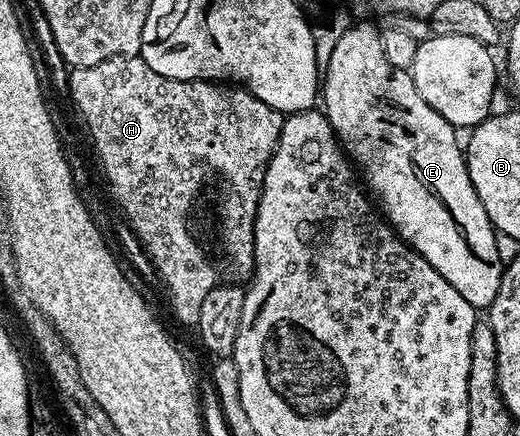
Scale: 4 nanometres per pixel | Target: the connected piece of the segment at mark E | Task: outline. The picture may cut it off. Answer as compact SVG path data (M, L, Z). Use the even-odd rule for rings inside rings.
M353 23L335 43L335 49L331 51L329 64L324 66L323 69L323 73L325 73L325 106L323 106L325 118L331 123L333 132L337 134L342 149L345 150L346 154L351 158L352 164L359 170L360 176L361 173L365 176L366 182L364 181L364 184L368 186L371 193L371 188L373 188L374 194L372 193L372 196L374 198L377 196L381 200L381 205L379 204L380 212L393 226L397 236L409 248L417 252L420 257L427 259L427 263L431 263L431 267L435 267L435 271L439 271L439 275L443 275L443 279L447 279L447 283L451 283L451 287L455 287L455 291L459 291L459 295L463 295L463 299L467 299L467 303L471 303L474 309L478 311L488 310L490 303L493 302L495 295L499 291L503 260L501 261L501 253L497 250L498 234L495 232L492 223L489 222L487 211L483 211L483 203L479 203L479 195L469 178L469 172L465 166L463 145L462 142L457 142L458 130L451 123L447 123L447 119L443 119L443 115L439 115L439 111L435 111L427 103L427 99L423 99L423 95L419 95L419 87L415 87L412 72L396 69L394 65L387 63L387 55L383 55L381 34L382 30L380 28L376 29L373 25L357 25L357 23Z

